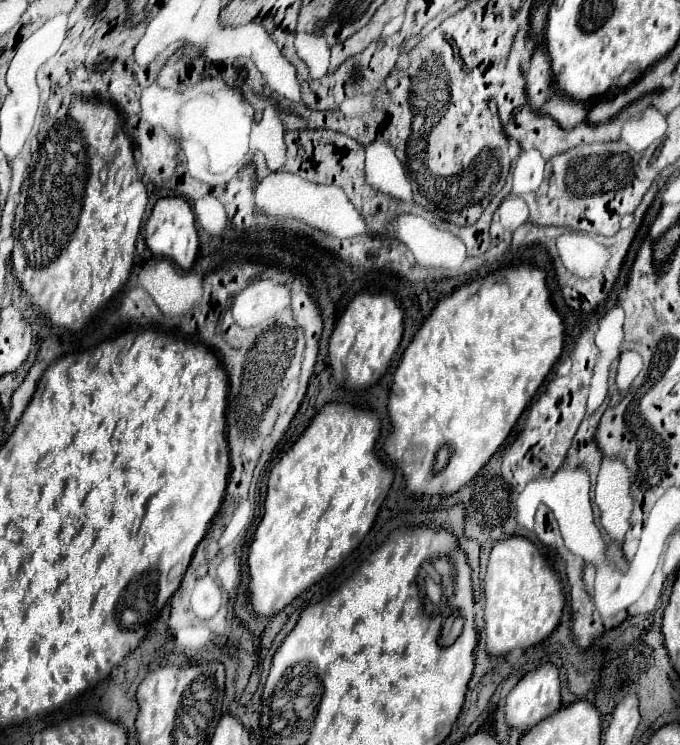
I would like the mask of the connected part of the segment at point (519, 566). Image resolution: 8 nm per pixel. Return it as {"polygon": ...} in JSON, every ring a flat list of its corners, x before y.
{"polygon":[[509,537,493,545,485,573,485,635,491,655,527,649,541,643,557,627,565,605,559,573,525,537]]}

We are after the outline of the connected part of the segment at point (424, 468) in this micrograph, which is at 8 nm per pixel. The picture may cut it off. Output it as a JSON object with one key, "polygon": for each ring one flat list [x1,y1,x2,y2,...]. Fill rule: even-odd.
{"polygon":[[529,263,465,283,435,305,399,361,387,407,393,433,385,441,385,451,403,471,411,495,451,495,477,475,559,359,563,331,563,319,551,305,545,273]]}

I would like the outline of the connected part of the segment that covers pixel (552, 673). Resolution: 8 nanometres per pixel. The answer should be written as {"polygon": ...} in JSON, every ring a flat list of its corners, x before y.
{"polygon":[[545,663,535,671,529,671,507,695,505,701,505,721,509,727,515,729,531,729,551,713,555,713,561,707,561,679,559,679,559,669,555,663]]}

